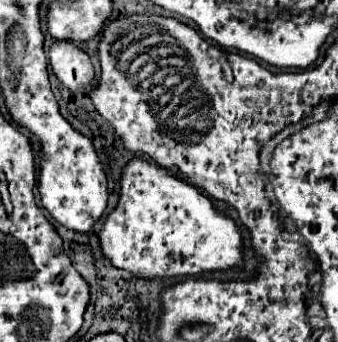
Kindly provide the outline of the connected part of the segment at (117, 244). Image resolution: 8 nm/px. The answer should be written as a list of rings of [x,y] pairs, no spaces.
[[[133,159],[123,169],[121,181],[121,203],[109,213],[101,233],[101,249],[109,257],[109,261],[127,269],[133,275],[143,277],[177,277],[177,275],[199,275],[203,271],[221,271],[243,265],[241,259],[241,233],[233,219],[217,211],[209,197],[199,193],[193,185],[175,179],[167,169],[161,169],[149,161]]]

